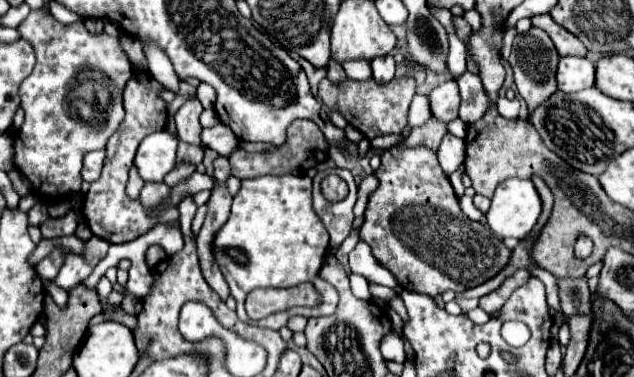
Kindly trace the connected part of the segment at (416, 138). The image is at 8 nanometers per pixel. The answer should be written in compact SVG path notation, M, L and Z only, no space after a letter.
M429 120L425 122L421 128L413 128L409 132L409 136L405 136L397 146L399 148L415 148L415 146L425 146L433 152L437 152L441 138L445 136L447 126L445 124L437 124L437 120Z

